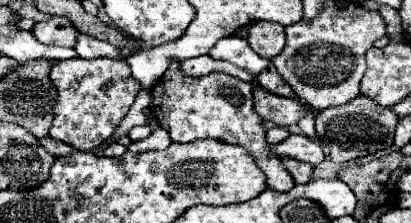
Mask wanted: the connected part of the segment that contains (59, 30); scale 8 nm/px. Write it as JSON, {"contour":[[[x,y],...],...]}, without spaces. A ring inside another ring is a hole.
{"contour":[[[51,17],[47,21],[39,21],[33,27],[33,35],[45,45],[61,45],[61,47],[75,47],[77,29],[71,21],[63,17]]]}

